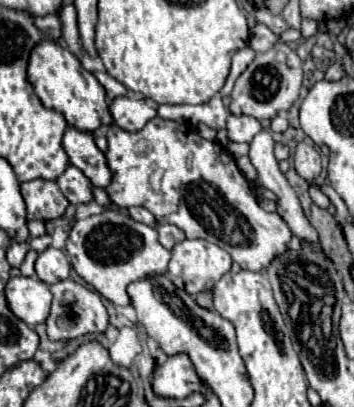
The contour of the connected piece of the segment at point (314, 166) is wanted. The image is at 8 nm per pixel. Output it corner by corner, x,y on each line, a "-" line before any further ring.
300,142
294,154
294,168
304,180
314,182
322,172
320,152
310,142

